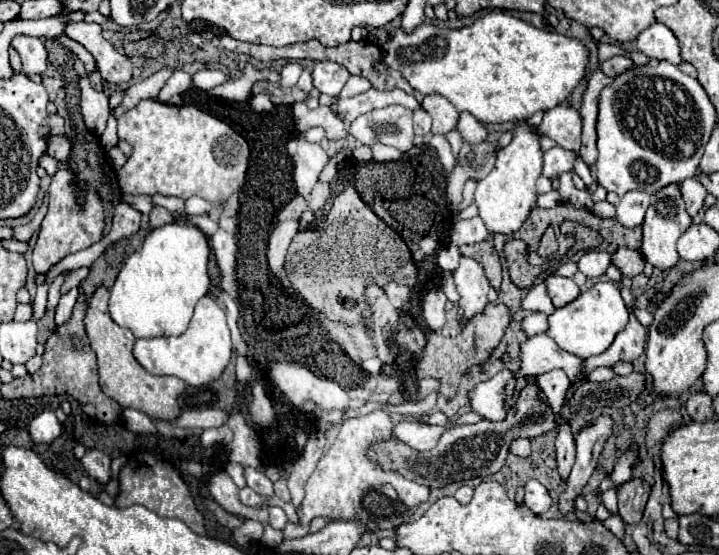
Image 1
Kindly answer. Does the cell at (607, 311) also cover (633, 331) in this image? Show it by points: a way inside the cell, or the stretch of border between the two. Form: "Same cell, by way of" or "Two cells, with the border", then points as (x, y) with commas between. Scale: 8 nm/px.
Two cells, with the border (585, 359), (604, 353), (610, 347), (614, 338), (628, 323), (629, 311), (631, 309)

